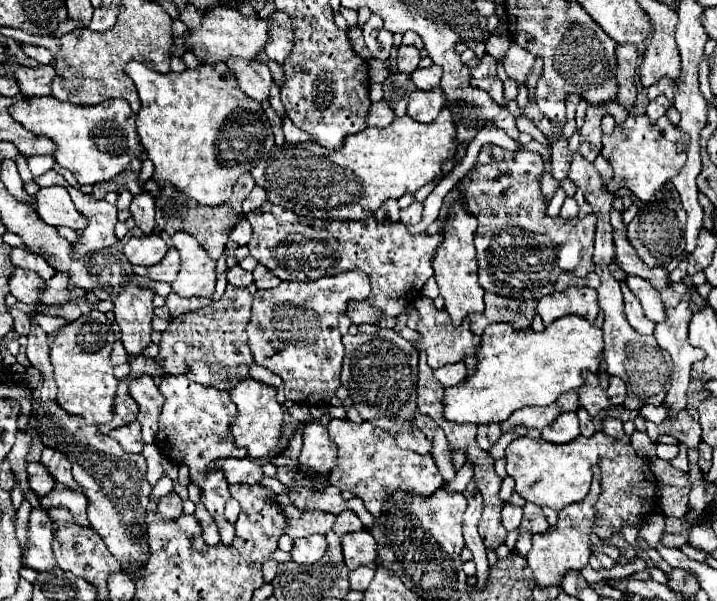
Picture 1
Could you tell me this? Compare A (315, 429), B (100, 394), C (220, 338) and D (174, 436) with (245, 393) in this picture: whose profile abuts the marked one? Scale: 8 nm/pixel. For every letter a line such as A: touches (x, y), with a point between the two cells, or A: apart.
A: apart
B: apart
C: touches (238, 383)
D: touches (231, 422)

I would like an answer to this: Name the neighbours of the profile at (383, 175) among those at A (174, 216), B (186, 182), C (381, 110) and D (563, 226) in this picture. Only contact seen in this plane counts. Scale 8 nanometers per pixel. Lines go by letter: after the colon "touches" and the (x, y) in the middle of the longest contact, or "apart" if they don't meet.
A: touches (253, 177)
B: touches (261, 159)
C: touches (381, 126)
D: apart

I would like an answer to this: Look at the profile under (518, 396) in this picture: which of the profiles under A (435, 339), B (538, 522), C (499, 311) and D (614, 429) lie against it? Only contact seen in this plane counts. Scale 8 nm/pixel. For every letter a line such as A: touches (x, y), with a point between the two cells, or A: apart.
A: touches (478, 346)
B: apart
C: touches (506, 322)
D: apart

